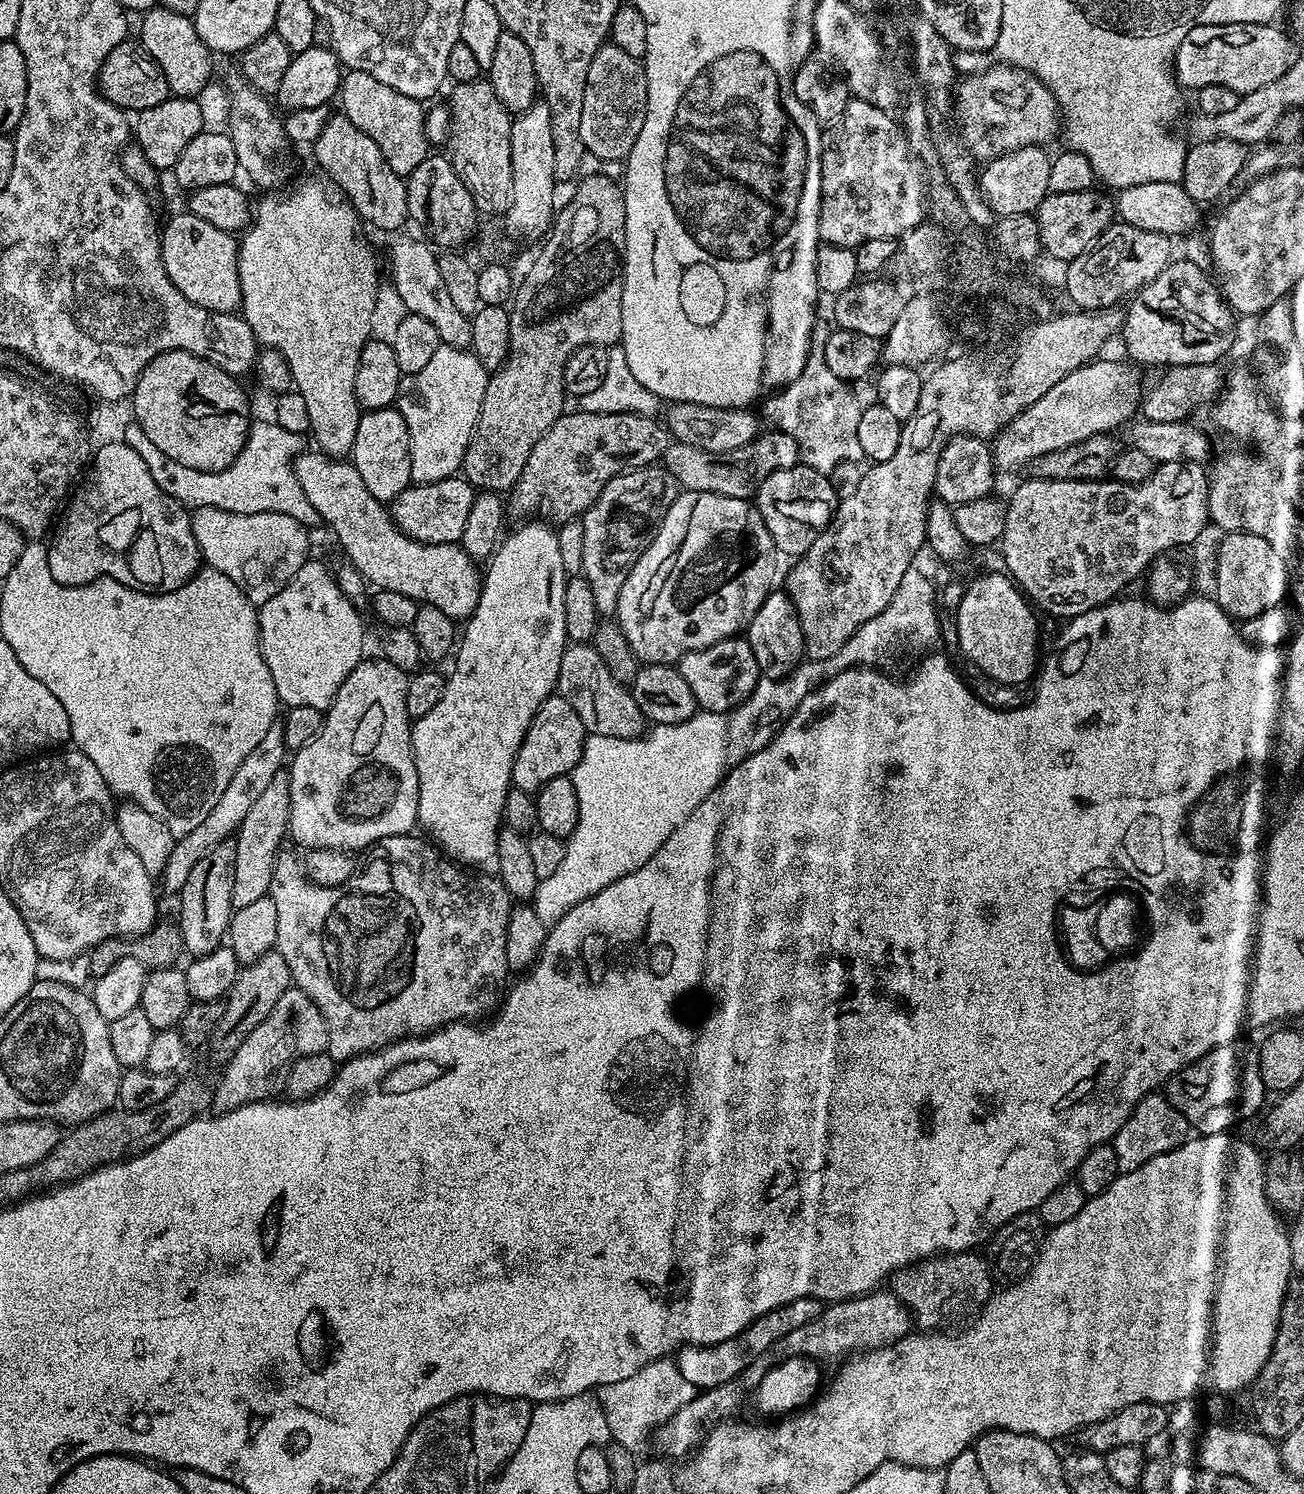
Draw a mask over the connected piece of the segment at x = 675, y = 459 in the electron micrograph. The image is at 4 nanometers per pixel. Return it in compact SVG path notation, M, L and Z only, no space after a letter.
M764 430L753 444L730 450L726 454L710 454L694 446L669 443L662 457L662 467L667 475L685 492L709 492L726 498L751 501L756 491L770 478L772 472L795 468L801 463L798 442L790 434L779 430Z

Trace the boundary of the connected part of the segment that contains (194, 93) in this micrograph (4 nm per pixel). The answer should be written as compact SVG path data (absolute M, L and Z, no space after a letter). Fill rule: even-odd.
M157 6L143 13L141 20L144 21L140 24L139 43L162 70L162 74L166 74L169 93L173 96L199 97L199 92L207 86L208 79L212 76L214 53L205 46L202 38L198 38L195 19Z

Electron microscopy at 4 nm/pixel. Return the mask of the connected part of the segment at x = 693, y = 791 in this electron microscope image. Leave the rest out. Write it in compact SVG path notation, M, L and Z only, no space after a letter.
M833 656L825 660L805 659L793 672L789 672L786 676L761 675L759 682L754 686L754 690L750 694L750 698L746 698L746 702L742 702L729 712L697 710L686 722L681 724L652 724L647 731L634 738L610 738L609 736L589 735L584 741L582 758L578 762L578 766L570 774L574 782L574 790L578 794L578 826L574 826L572 833L566 837L564 846L566 854L563 855L562 863L558 866L558 870L554 870L554 874L550 874L550 878L537 883L530 901L534 914L538 914L538 918L542 918L542 922L546 925L557 924L562 918L562 914L566 914L571 908L578 906L578 902L586 902L586 898L598 894L598 890L606 890L606 886L618 882L618 878L626 878L626 874L630 874L634 870L641 868L646 862L650 862L650 858L654 858L658 846L662 846L662 842L666 842L666 838L670 838L670 834L674 834L674 830L678 830L678 826L682 826L682 822L686 822L686 818L690 818L690 814L694 814L694 810L698 810L698 806L702 806L704 799L724 781L726 774L730 774L730 770L734 770L734 766L738 766L738 762L750 758L750 754L765 748L780 732L780 727L794 714L794 710L800 705L802 698L806 698L808 693L814 691L815 688L819 688L831 676L836 675L838 662L840 660Z

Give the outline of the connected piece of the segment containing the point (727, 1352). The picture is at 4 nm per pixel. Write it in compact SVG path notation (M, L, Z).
M798 1298L794 1302L786 1302L786 1306L762 1314L762 1318L758 1318L750 1327L726 1342L684 1345L675 1353L674 1363L678 1366L682 1378L689 1380L697 1390L718 1387L720 1383L728 1382L736 1375L742 1374L742 1370L750 1366L750 1362L758 1357L758 1354L769 1350L774 1342L786 1338L786 1334L790 1334L792 1330L813 1322L822 1314L824 1308L825 1305L814 1298Z

